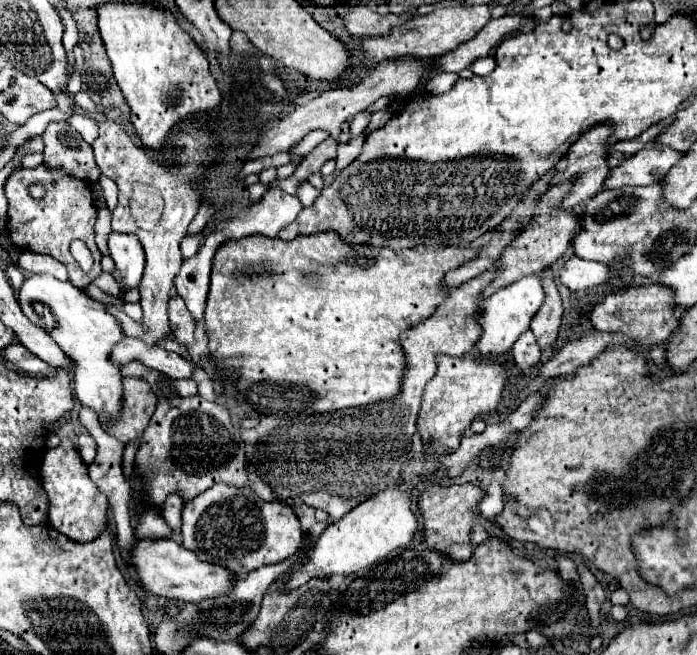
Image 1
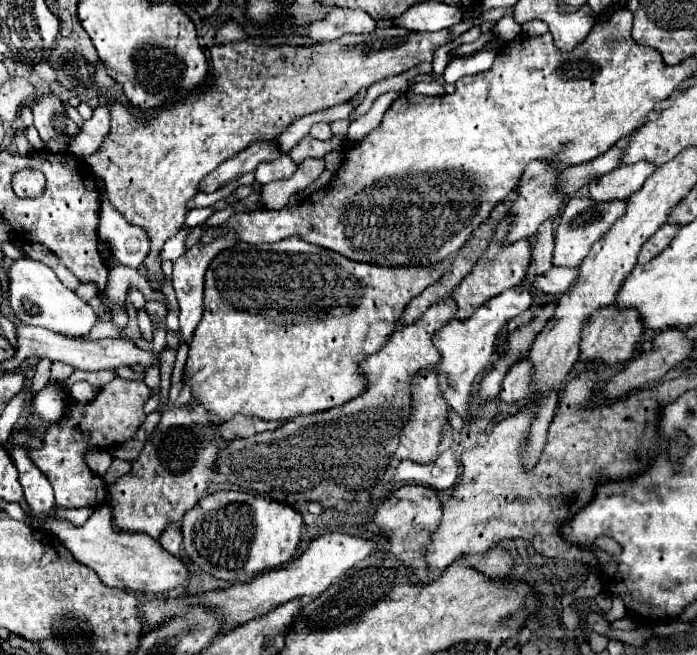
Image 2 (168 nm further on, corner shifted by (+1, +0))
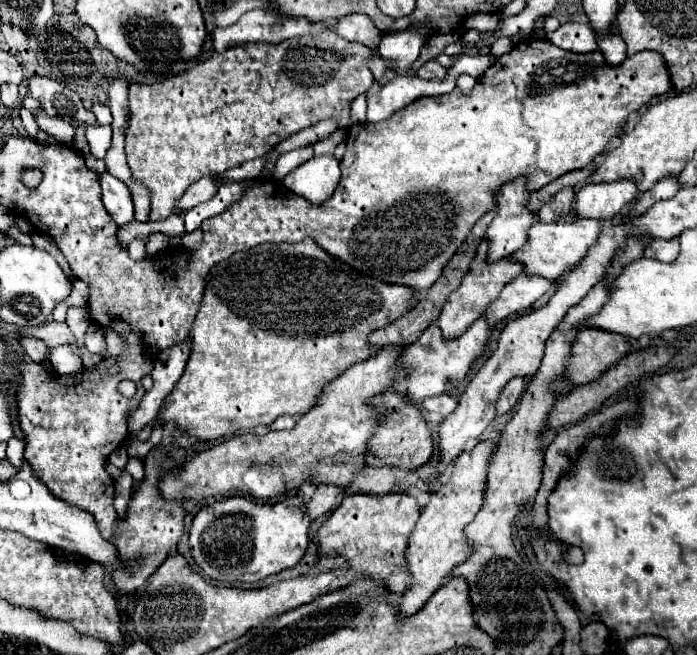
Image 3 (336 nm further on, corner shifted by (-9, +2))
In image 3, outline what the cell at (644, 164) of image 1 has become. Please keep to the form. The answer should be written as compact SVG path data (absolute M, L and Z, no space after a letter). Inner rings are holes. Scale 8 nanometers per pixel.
M632 178L602 182L602 184L584 184L576 194L576 216L580 218L612 218L628 202L636 200L638 188Z

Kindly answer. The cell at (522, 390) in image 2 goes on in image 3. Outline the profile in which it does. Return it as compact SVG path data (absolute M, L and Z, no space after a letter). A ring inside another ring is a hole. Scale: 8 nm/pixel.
M520 376L512 378L508 382L508 386L504 386L504 390L500 394L500 404L496 406L498 414L506 414L508 410L512 410L516 406L516 402L520 400L522 390L524 390L524 378L520 378Z

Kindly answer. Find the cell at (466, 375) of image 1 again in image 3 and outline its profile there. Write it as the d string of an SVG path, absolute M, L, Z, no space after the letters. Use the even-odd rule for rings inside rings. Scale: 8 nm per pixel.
M388 390L386 394L372 398L372 406L384 408L386 420L380 424L380 428L368 442L368 450L388 466L400 466L400 468L424 466L434 452L434 438L428 422L422 416L420 406L416 402L410 402L402 392L394 392L394 390Z

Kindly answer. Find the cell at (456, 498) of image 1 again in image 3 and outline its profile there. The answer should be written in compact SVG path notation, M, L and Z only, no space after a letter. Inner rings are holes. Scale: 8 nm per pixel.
M400 492L384 496L382 494L348 496L318 530L320 554L342 556L348 562L348 566L358 574L382 580L392 592L402 594L410 588L414 580L412 574L408 572L406 546L420 512L422 506L418 506L418 500L414 496Z

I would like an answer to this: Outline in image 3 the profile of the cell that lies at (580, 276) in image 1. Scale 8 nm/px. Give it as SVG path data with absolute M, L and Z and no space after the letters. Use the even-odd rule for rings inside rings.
M520 274L516 280L508 282L508 286L504 286L500 298L492 304L492 308L488 308L484 312L484 316L488 318L490 324L494 324L494 322L500 322L518 312L526 312L544 292L548 292L552 288L552 284L558 286L560 280Z

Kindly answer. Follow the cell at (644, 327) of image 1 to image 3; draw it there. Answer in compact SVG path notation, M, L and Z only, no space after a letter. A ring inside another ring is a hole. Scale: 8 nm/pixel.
M582 328L572 346L572 360L566 378L574 384L588 384L600 378L608 366L628 354L628 338L600 328Z

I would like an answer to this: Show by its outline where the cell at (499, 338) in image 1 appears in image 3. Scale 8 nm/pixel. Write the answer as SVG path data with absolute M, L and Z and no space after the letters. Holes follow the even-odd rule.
M482 316L462 336L458 336L454 340L444 340L442 330L436 328L436 324L428 326L424 330L424 334L414 344L410 344L406 348L406 354L402 356L402 364L406 368L410 368L410 374L402 384L392 386L392 390L404 392L414 402L424 400L426 396L440 396L440 394L458 392L458 388L462 386L462 380L470 372L474 360L480 358L482 352L486 350L486 344L488 344L488 338L490 338L490 328L492 326Z

